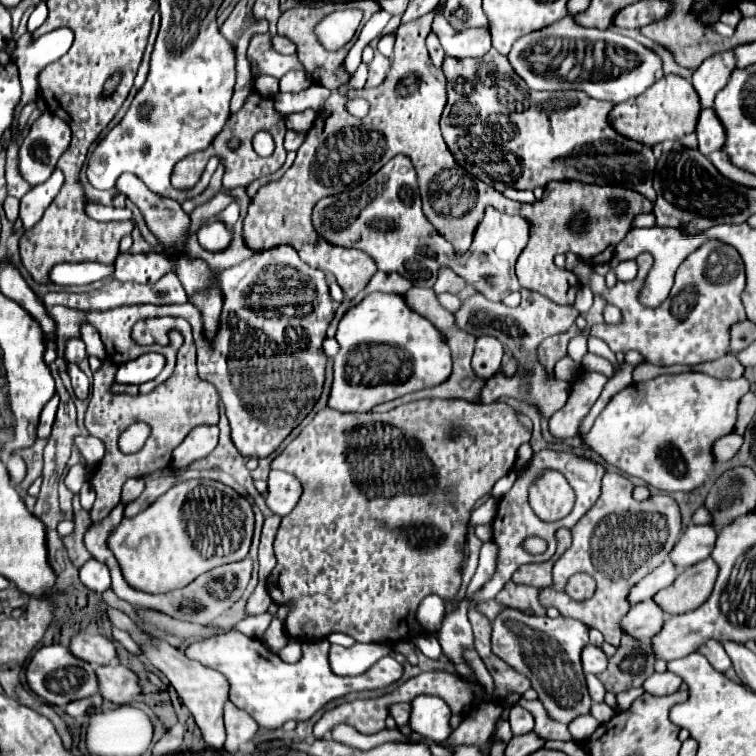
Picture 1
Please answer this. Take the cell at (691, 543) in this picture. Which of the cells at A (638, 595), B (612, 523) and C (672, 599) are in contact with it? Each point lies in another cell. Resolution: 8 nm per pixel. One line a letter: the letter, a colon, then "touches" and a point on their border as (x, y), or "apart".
A: touches (674, 564)
B: touches (674, 546)
C: touches (694, 563)

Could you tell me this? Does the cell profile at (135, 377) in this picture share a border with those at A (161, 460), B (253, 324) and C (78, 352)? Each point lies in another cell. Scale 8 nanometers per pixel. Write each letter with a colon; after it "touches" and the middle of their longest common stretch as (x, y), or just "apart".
A: touches (115, 373)
B: touches (131, 359)
C: apart

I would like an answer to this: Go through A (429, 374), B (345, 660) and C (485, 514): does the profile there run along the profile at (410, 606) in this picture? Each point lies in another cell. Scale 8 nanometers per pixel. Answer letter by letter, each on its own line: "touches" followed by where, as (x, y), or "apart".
A: touches (348, 411)
B: touches (374, 642)
C: touches (468, 518)

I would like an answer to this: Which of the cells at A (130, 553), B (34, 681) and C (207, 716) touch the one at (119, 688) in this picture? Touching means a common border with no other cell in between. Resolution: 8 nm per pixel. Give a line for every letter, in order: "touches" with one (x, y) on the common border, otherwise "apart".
A: apart
B: touches (96, 679)
C: apart

